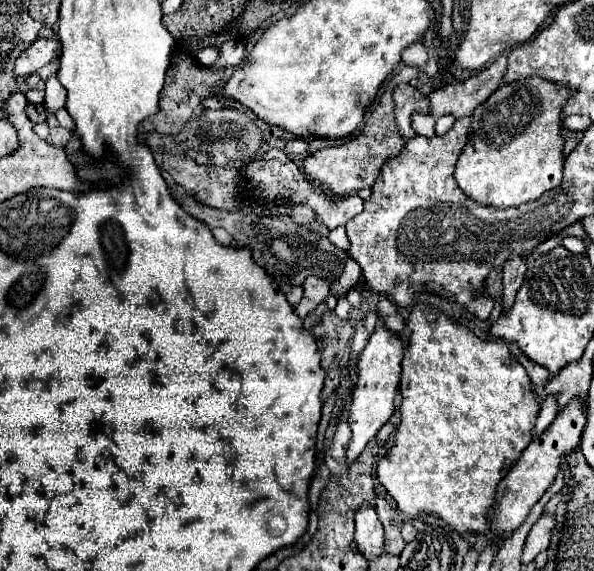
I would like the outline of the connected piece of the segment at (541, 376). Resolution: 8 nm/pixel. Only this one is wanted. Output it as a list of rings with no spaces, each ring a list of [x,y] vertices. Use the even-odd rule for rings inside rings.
[[[520,354],[518,356],[518,362],[526,368],[526,372],[528,372],[528,376],[532,378],[532,384],[540,390],[540,388],[544,388],[544,384],[546,384],[546,380],[548,380],[548,376],[550,376],[550,372],[548,370],[544,370],[540,364],[536,364],[536,362],[530,362],[524,354]]]

